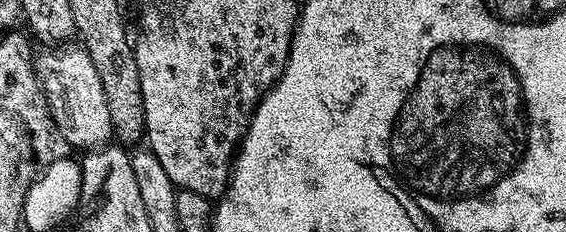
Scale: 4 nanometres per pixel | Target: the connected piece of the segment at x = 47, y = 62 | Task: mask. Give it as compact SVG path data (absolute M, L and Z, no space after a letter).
M61 43L56 47L45 47L42 48L42 53L38 52L35 57L35 72L37 74L38 81L41 82L41 92L45 94L45 105L49 109L49 120L55 123L55 129L57 125L57 133L66 141L69 145L74 145L77 149L93 149L96 145L108 146L111 138L114 136L113 127L111 123L110 112L107 111L107 100L106 96L103 95L103 86L99 83L98 72L95 71L95 66L91 63L91 59L88 57L88 51L86 51L80 44L77 43Z

